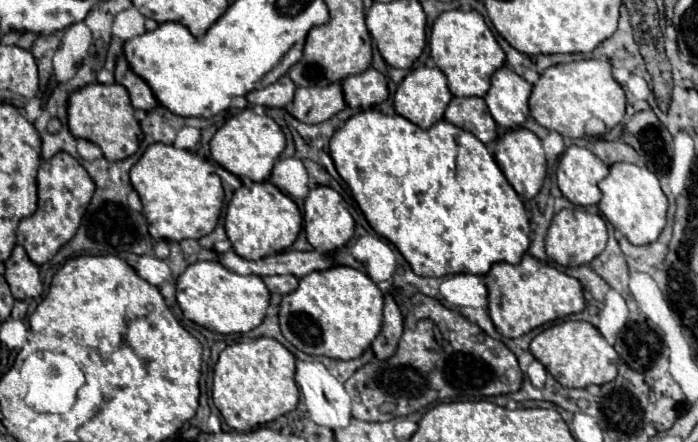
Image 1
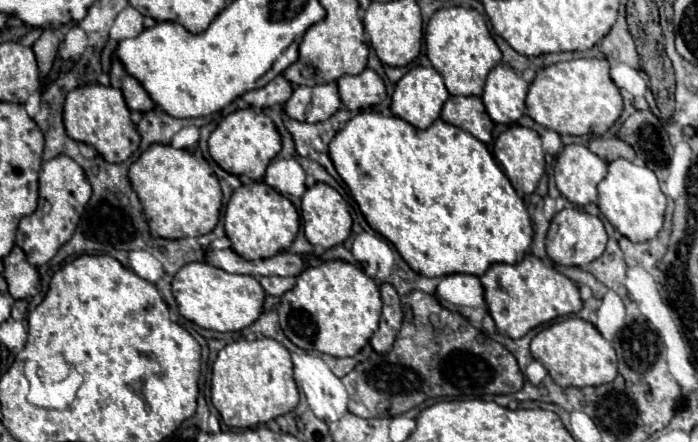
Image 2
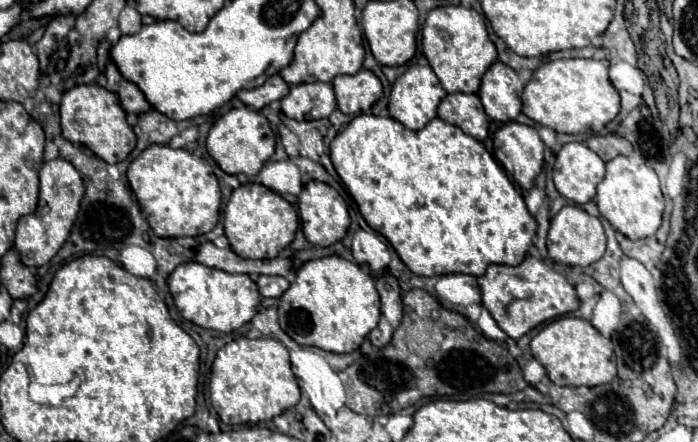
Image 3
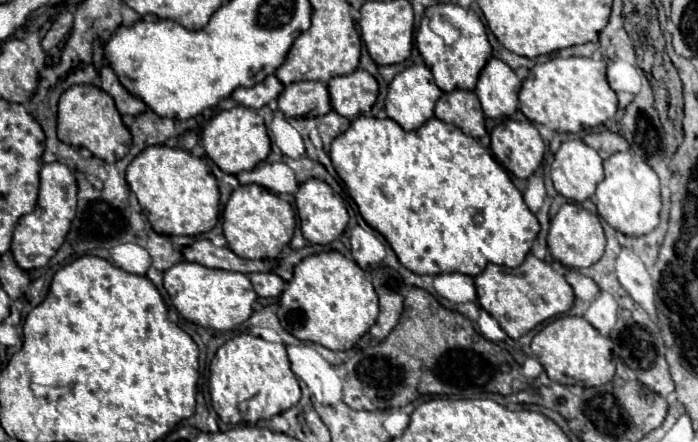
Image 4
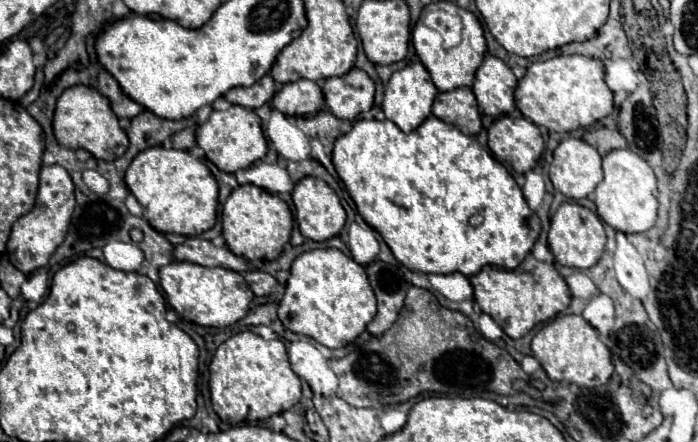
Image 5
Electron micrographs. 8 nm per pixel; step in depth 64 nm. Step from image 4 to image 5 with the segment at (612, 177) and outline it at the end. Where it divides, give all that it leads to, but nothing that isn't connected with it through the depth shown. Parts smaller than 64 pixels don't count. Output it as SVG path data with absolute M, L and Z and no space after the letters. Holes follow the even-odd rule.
M618 148L610 150L602 158L602 168L604 180L594 190L594 204L598 208L598 216L614 230L620 230L624 234L650 230L656 222L658 190L656 190L656 176L648 166L648 162L628 148Z

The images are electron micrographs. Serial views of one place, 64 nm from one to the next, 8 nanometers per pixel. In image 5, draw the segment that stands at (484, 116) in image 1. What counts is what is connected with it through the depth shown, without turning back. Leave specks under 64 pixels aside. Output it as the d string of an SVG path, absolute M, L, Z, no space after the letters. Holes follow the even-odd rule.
M470 88L440 92L432 104L432 114L448 124L458 126L466 136L474 136L482 128L480 110Z

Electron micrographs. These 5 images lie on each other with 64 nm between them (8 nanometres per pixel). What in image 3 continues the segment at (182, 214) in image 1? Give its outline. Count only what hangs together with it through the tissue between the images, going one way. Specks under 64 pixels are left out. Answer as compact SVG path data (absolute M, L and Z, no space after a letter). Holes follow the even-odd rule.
M152 144L128 166L126 176L140 208L144 204L146 220L156 236L200 236L216 226L222 194L218 180L204 158L198 158L184 148L174 150L170 146Z

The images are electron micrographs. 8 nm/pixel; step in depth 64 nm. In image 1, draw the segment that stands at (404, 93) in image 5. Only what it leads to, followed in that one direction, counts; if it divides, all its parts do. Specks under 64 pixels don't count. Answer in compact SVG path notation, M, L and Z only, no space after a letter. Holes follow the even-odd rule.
M416 68L412 70L398 86L396 94L394 94L394 110L396 114L404 116L406 120L410 120L412 124L420 126L420 128L430 128L432 124L436 124L442 116L444 116L444 110L450 102L452 94L446 86L446 76L438 70L438 68Z

